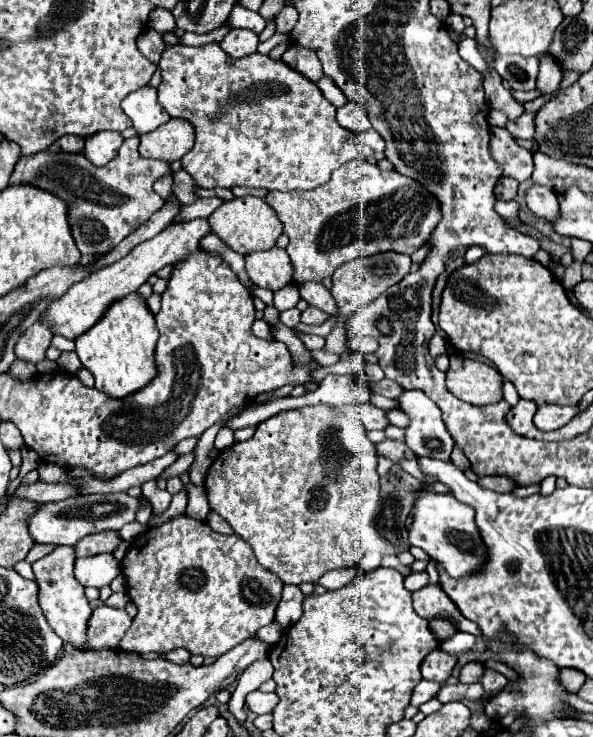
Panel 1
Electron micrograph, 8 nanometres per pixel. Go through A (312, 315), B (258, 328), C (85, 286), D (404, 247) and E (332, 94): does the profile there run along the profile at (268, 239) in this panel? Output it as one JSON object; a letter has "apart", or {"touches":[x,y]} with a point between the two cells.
{"A":"apart","B":"apart","C":{"touches":[209,225]},"D":{"touches":[274,213]},"E":"apart"}

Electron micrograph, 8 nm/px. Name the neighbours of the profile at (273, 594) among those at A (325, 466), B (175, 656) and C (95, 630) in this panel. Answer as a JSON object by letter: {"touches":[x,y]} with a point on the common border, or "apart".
{"A":{"touches":[257,559]},"B":{"touches":[179,648]},"C":{"touches":[124,633]}}

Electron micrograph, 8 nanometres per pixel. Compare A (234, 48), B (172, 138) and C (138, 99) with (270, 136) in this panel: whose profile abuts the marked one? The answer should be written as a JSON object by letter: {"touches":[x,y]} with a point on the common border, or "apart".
{"A":{"touches":[233,57]},"B":{"touches":[194,133]},"C":{"touches":[161,105]}}

